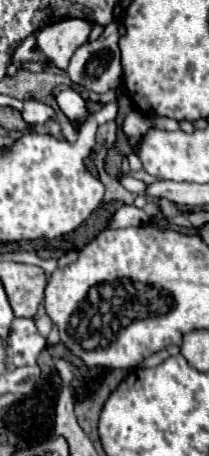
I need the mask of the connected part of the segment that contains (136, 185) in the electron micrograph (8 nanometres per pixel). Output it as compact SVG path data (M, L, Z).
M126 175L120 177L120 183L122 183L128 191L132 191L132 193L145 193L147 188L146 183L138 181L138 179L134 179L134 177L126 177Z

